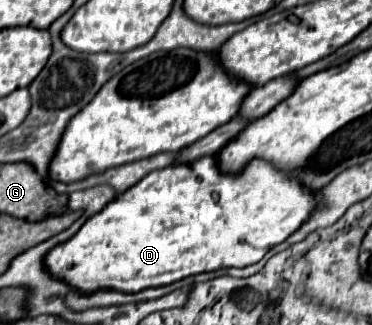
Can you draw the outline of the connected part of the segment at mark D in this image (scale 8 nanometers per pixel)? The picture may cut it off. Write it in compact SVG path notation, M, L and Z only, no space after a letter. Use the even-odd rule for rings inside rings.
M209 155L195 163L177 163L151 171L137 185L117 195L101 213L87 219L75 237L55 247L47 255L45 265L55 277L83 293L97 289L137 293L147 287L181 281L189 275L259 263L271 247L287 241L307 223L319 205L321 201L315 189L303 187L303 183L295 183L295 179L287 179L287 175L279 175L279 171L275 171L271 163L263 163L263 159L253 159L239 175L223 175L219 173L217 157Z

